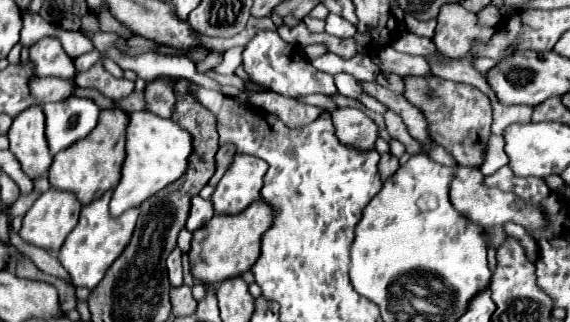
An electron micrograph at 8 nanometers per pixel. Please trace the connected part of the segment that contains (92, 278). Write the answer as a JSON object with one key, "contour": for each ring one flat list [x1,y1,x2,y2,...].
{"contour":[[107,191,103,197,95,199,93,203,85,205,81,209,79,223,67,235,67,241,59,249,57,259,67,269,67,273,71,275,71,281,75,287,95,289,101,283,101,279,105,277,105,271,111,267,111,263,121,255,121,251,129,243,131,233,135,229,139,209,129,209,119,217,111,217,109,215,109,199,111,199,111,191]]}

